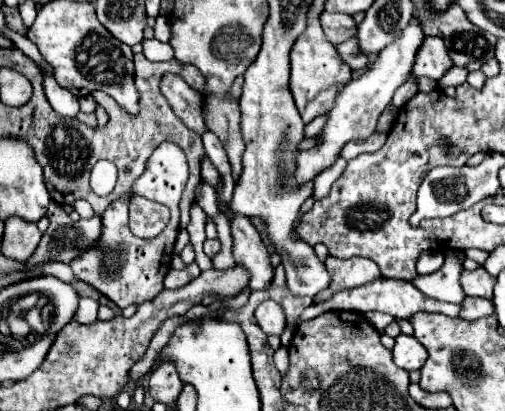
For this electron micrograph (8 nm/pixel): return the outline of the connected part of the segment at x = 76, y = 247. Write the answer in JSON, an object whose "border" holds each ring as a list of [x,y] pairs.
{"border":[[[55,202],[49,204],[47,218],[51,220],[51,224],[45,230],[35,254],[25,262],[25,268],[43,264],[45,260],[59,260],[69,264],[75,256],[79,256],[81,250],[93,246],[101,232],[99,216],[73,222]]]}

